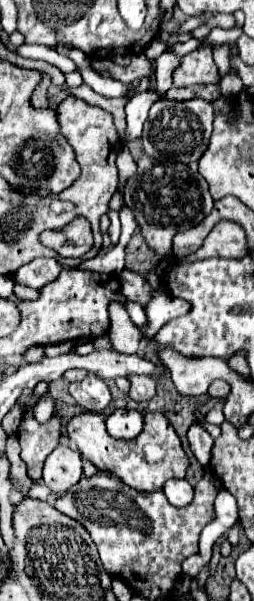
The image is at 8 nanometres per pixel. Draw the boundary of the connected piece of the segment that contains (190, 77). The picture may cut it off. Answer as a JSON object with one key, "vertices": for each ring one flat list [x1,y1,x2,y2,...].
{"vertices":[[201,48,201,52,191,52,185,56,185,64,173,76,173,86,191,86,191,84,217,84,219,70,213,62,213,52,209,48]]}

